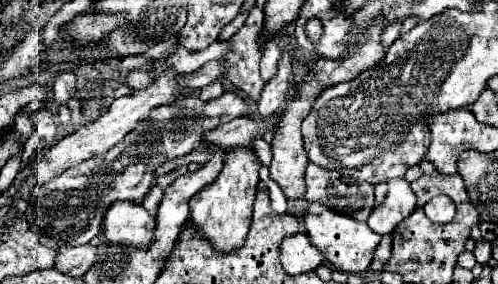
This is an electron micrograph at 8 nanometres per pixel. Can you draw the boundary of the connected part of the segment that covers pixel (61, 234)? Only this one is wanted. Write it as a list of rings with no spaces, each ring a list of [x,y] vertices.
[[[287,49],[281,51],[281,61],[277,65],[277,73],[265,83],[257,101],[243,99],[237,93],[225,91],[221,97],[203,101],[199,97],[179,97],[169,105],[161,105],[151,111],[151,115],[139,123],[127,137],[111,147],[103,155],[93,155],[83,163],[69,167],[55,179],[45,185],[37,185],[31,193],[31,203],[27,209],[27,219],[31,229],[39,235],[39,241],[47,247],[63,247],[63,245],[85,245],[95,235],[99,235],[103,227],[103,215],[107,207],[115,201],[141,201],[149,193],[155,181],[155,169],[167,161],[189,155],[203,143],[203,135],[213,131],[215,127],[241,117],[259,113],[261,117],[275,115],[285,103],[285,95],[289,91],[291,81],[291,55]]]

